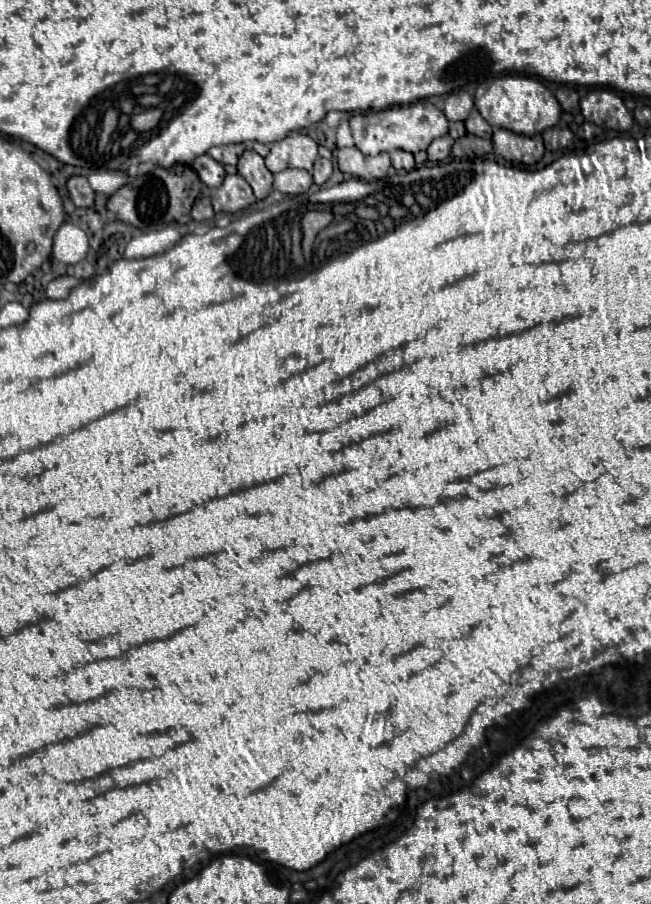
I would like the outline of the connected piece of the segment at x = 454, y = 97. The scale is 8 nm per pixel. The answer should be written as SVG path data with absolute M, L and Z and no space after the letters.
M455 91L445 99L445 115L449 121L465 121L473 109L473 97L467 91Z

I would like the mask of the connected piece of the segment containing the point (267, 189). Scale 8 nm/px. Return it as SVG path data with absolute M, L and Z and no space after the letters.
M245 149L237 163L239 175L253 187L257 199L265 199L273 189L273 173L265 167L263 157L253 149Z

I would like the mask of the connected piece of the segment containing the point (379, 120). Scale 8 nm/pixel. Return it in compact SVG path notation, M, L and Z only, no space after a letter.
M427 101L411 103L405 107L391 107L379 113L357 113L349 119L351 133L355 139L355 147L363 151L363 155L379 155L383 151L403 149L409 153L419 153L429 147L429 143L437 137L447 135L447 119L443 111Z

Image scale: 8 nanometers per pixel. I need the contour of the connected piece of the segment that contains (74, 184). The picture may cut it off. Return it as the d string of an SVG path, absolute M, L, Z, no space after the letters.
M73 175L69 181L67 181L67 191L69 191L69 197L71 201L77 205L77 207L91 207L93 205L93 189L87 181L87 177L83 175Z

